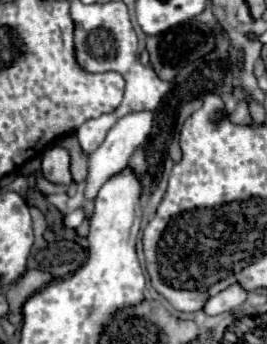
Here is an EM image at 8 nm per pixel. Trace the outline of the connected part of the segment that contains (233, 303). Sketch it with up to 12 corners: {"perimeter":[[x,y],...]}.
{"perimeter":[[239,284],[221,290],[203,310],[223,314],[239,308],[247,300],[247,290]]}

